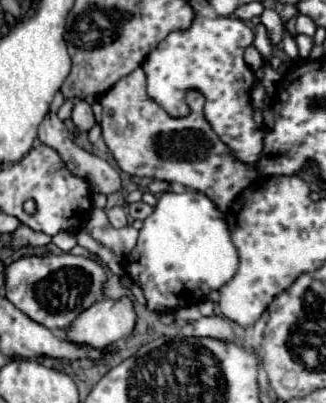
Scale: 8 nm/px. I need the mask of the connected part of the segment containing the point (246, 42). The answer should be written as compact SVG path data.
M195 16L189 30L171 32L143 62L147 78L147 94L165 110L169 116L183 118L189 114L185 96L179 96L179 86L189 86L205 96L205 118L217 136L231 148L241 162L257 162L263 150L263 130L253 118L251 88L255 84L255 72L245 64L243 52L253 44L253 30L235 16L221 16L207 20Z

